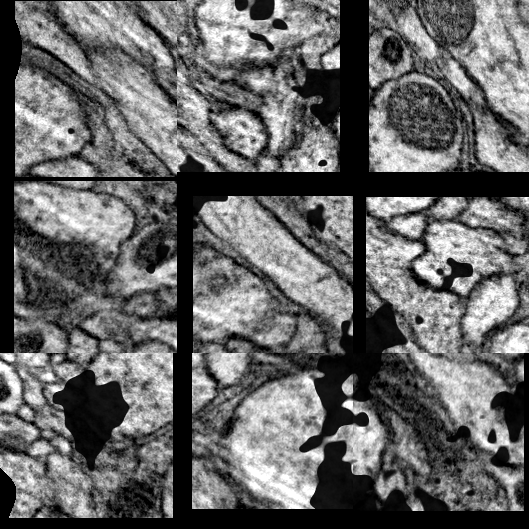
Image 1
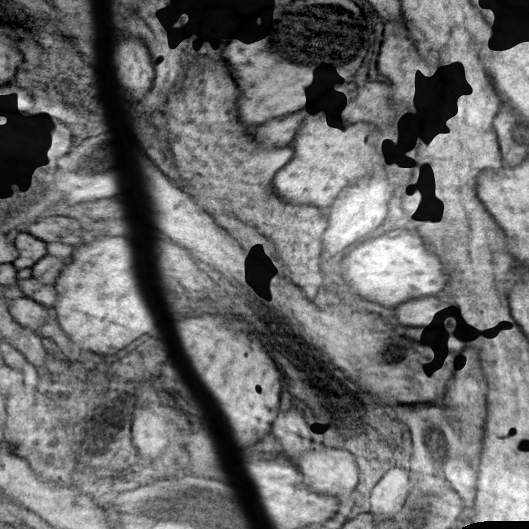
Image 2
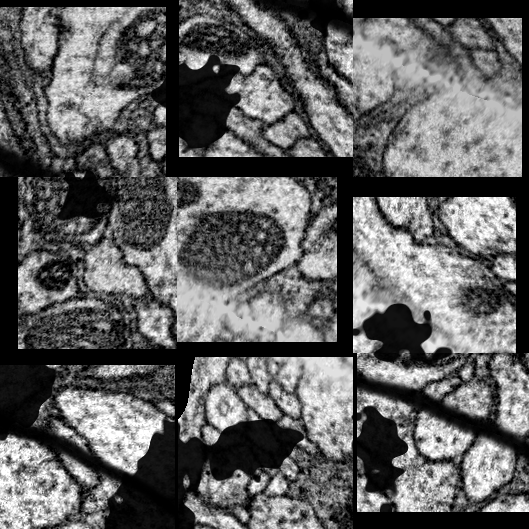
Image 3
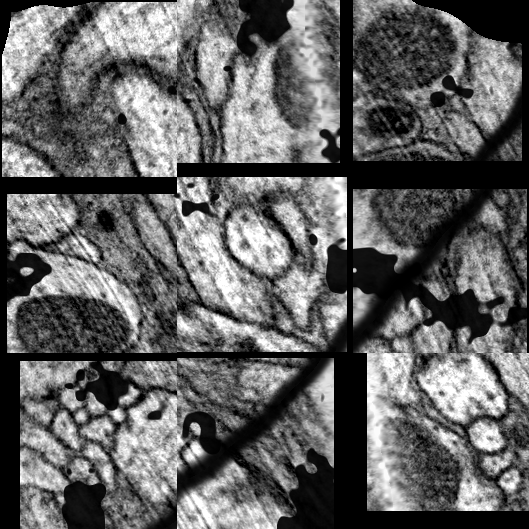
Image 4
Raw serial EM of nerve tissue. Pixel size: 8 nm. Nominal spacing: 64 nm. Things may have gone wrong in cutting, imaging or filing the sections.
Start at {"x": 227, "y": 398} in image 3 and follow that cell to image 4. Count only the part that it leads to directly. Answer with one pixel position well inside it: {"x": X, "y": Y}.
{"x": 26, "y": 469}

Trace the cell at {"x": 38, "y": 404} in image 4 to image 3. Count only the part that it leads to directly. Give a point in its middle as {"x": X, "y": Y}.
{"x": 237, "y": 372}

